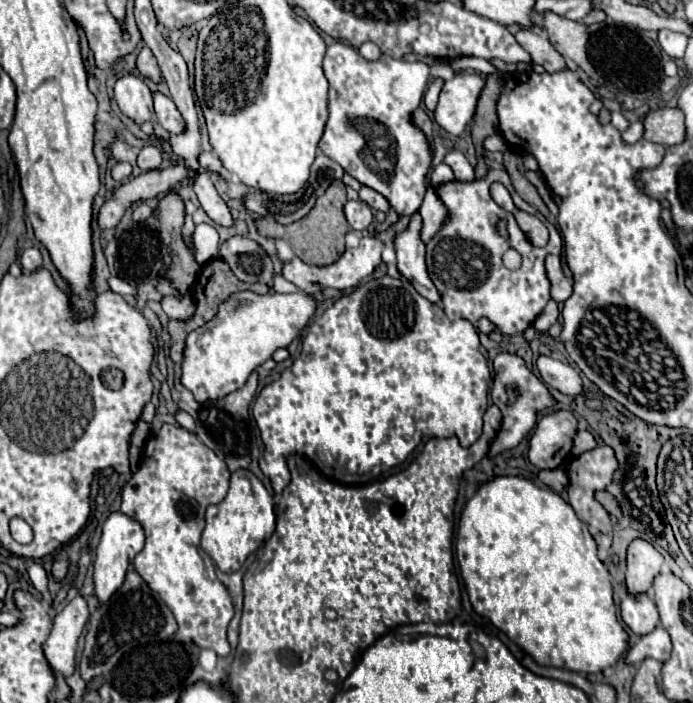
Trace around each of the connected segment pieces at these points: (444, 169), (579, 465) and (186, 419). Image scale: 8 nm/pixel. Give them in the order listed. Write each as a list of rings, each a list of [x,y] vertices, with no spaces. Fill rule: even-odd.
[[[438,164],[432,174],[430,174],[430,184],[432,188],[436,186],[442,186],[444,182],[452,182],[454,180],[454,174],[452,174],[452,168],[448,164]]]
[[[598,446],[590,452],[584,452],[580,456],[576,456],[570,464],[570,472],[568,472],[568,502],[572,504],[572,508],[576,510],[576,514],[596,532],[602,534],[610,534],[612,532],[612,520],[610,514],[606,512],[606,508],[596,500],[596,490],[604,490],[608,486],[608,482],[612,482],[612,474],[618,470],[618,462],[616,462],[616,454],[612,454],[610,446]]]
[[[176,410],[174,412],[174,418],[176,418],[176,422],[182,426],[182,428],[186,428],[188,432],[192,432],[192,434],[196,434],[194,430],[196,430],[196,426],[194,426],[194,420],[192,420],[192,416],[188,414],[188,412],[184,412],[184,410]]]

